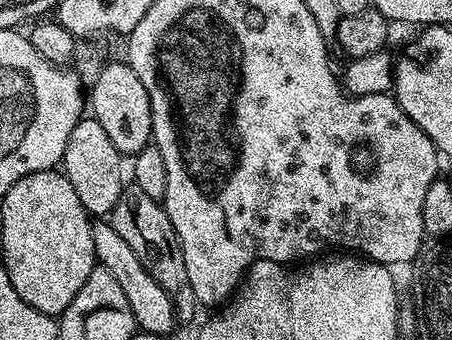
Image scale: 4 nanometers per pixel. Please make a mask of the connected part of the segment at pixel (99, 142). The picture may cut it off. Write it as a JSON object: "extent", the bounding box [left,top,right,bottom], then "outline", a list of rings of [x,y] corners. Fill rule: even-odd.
{"extent":[62,117,126,216],"outline":[[[85,117],[74,125],[74,133],[70,133],[70,141],[66,141],[62,170],[70,185],[74,185],[74,193],[78,193],[78,201],[82,201],[89,216],[111,216],[112,210],[118,205],[126,190],[126,171],[120,168],[120,162],[120,151],[114,149],[114,141],[110,141],[106,129],[102,129],[96,119]]]}

